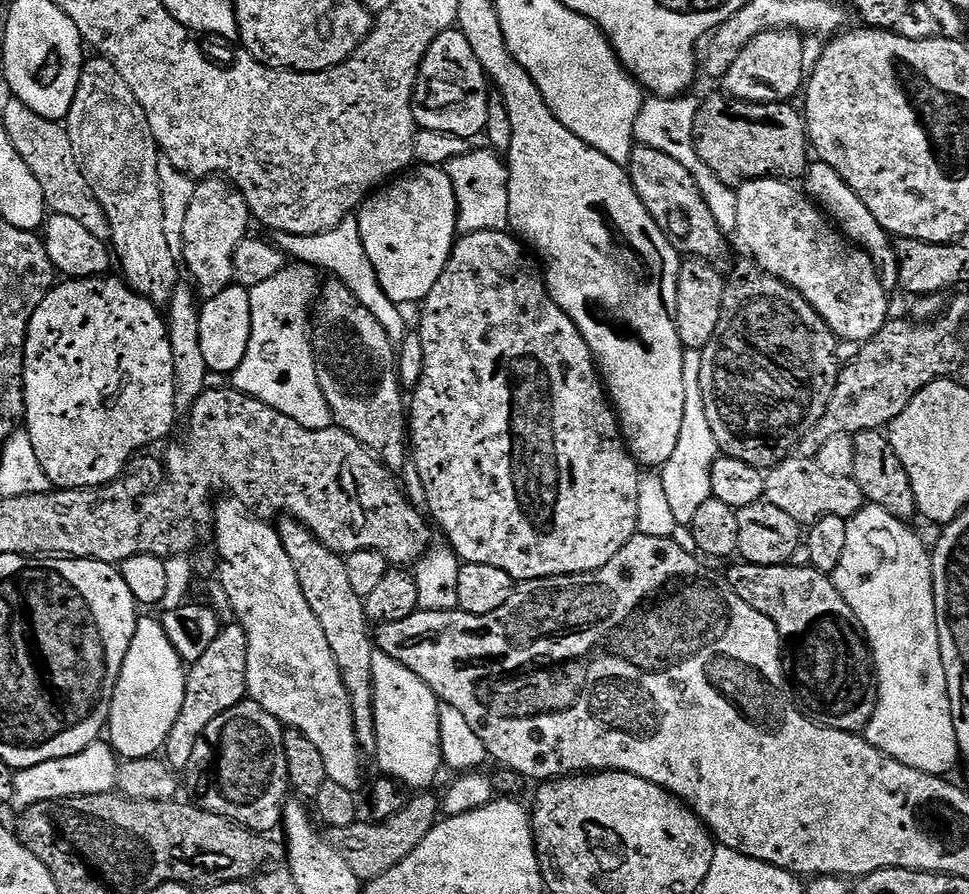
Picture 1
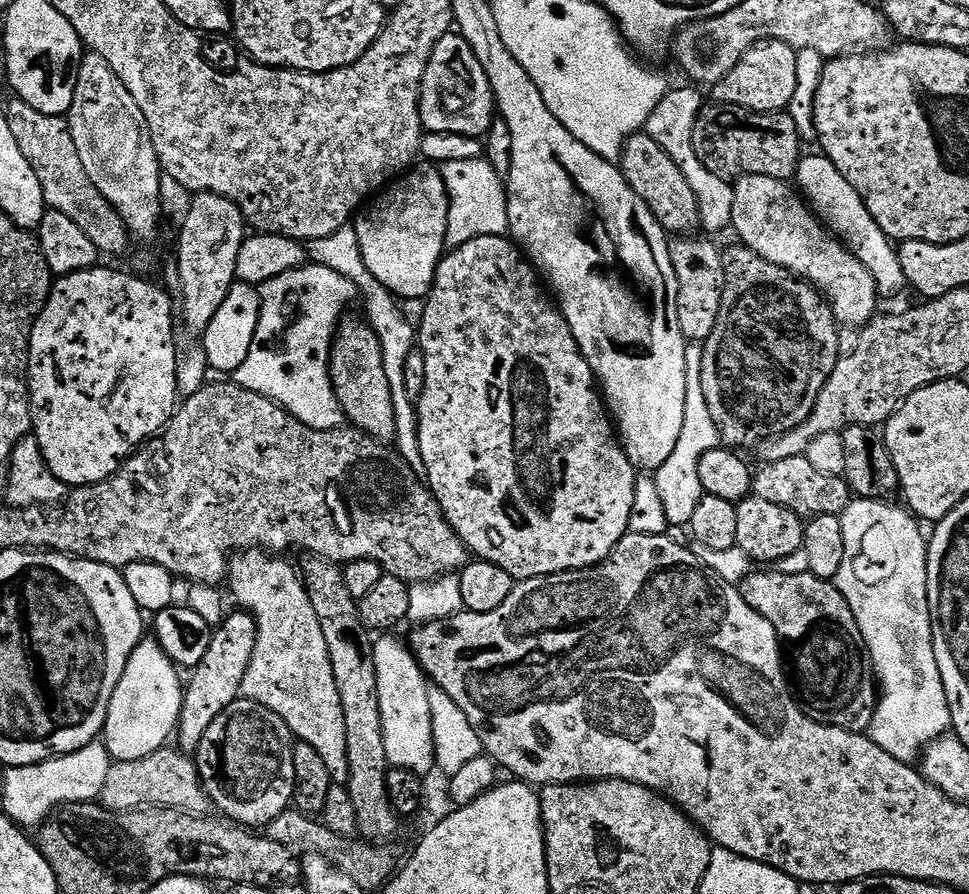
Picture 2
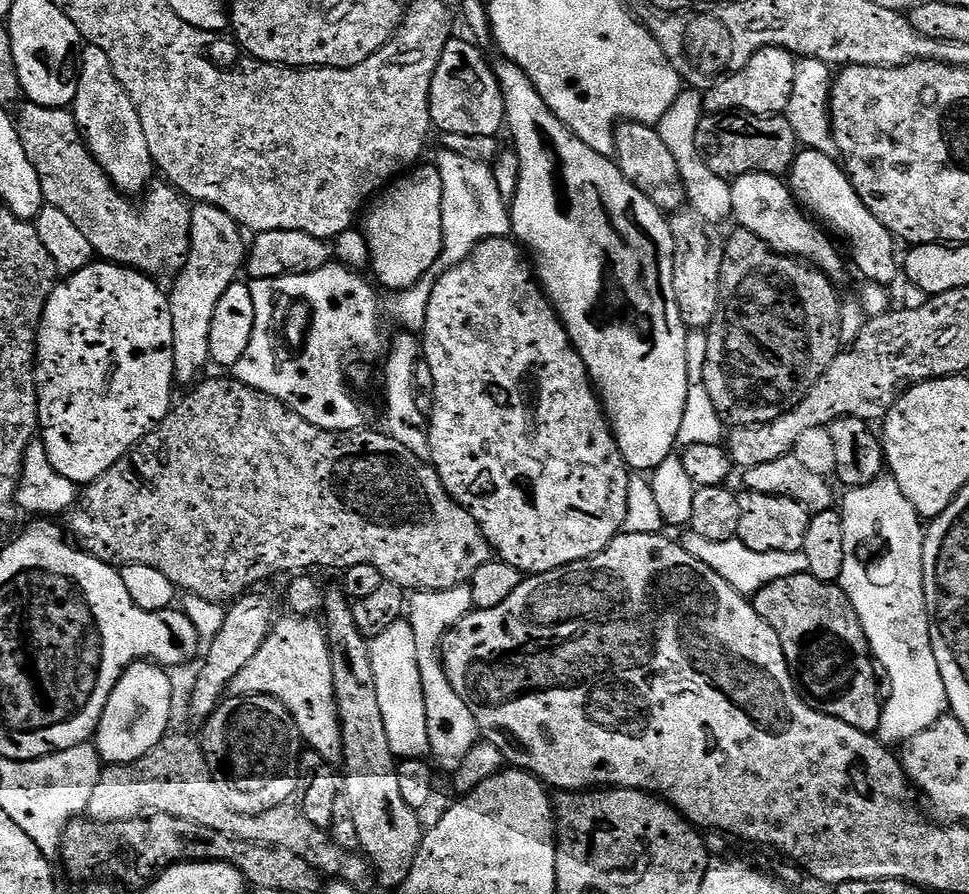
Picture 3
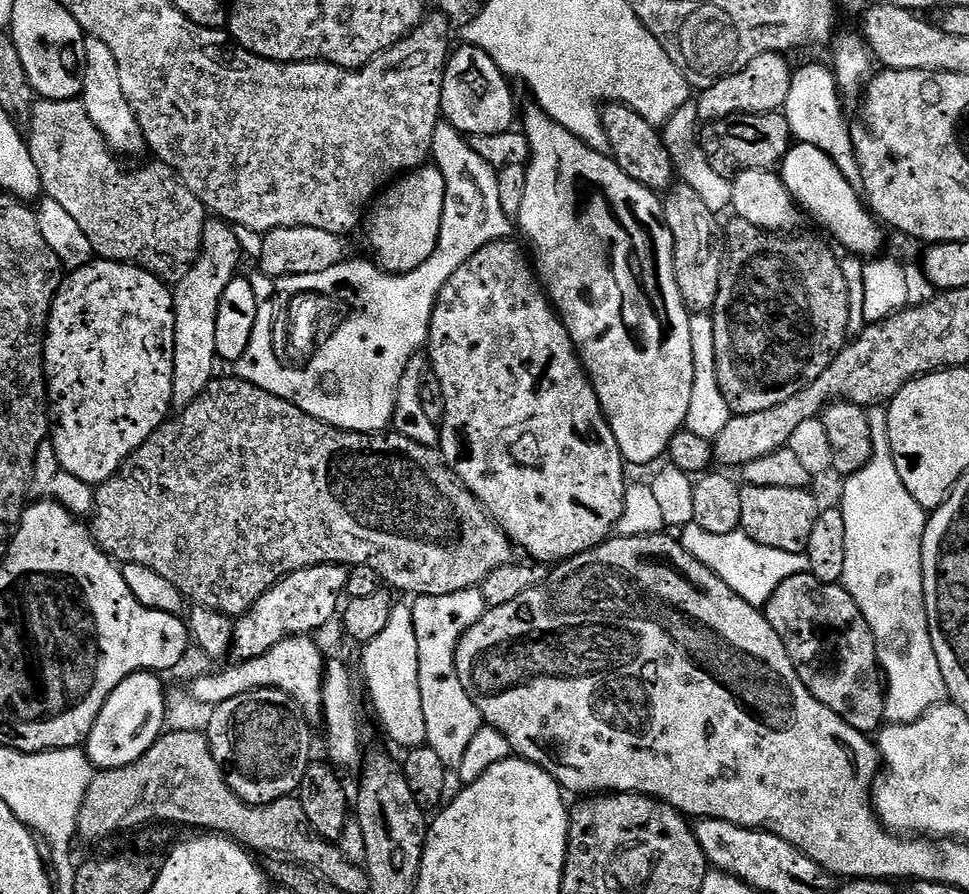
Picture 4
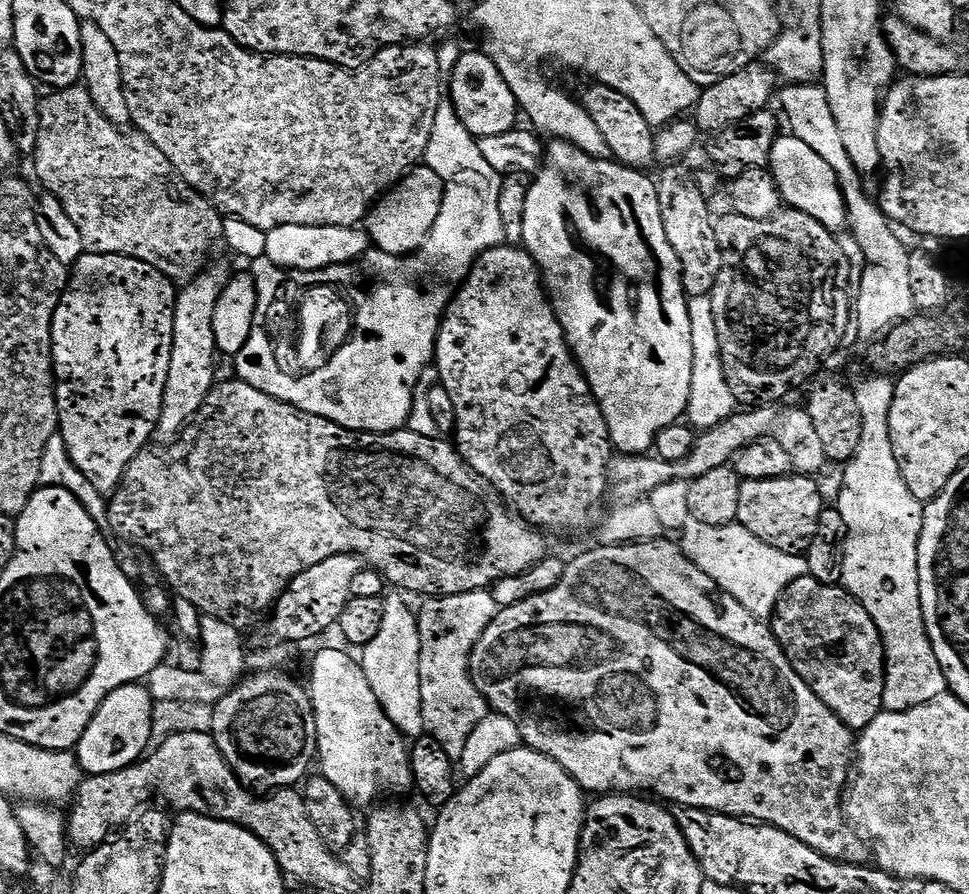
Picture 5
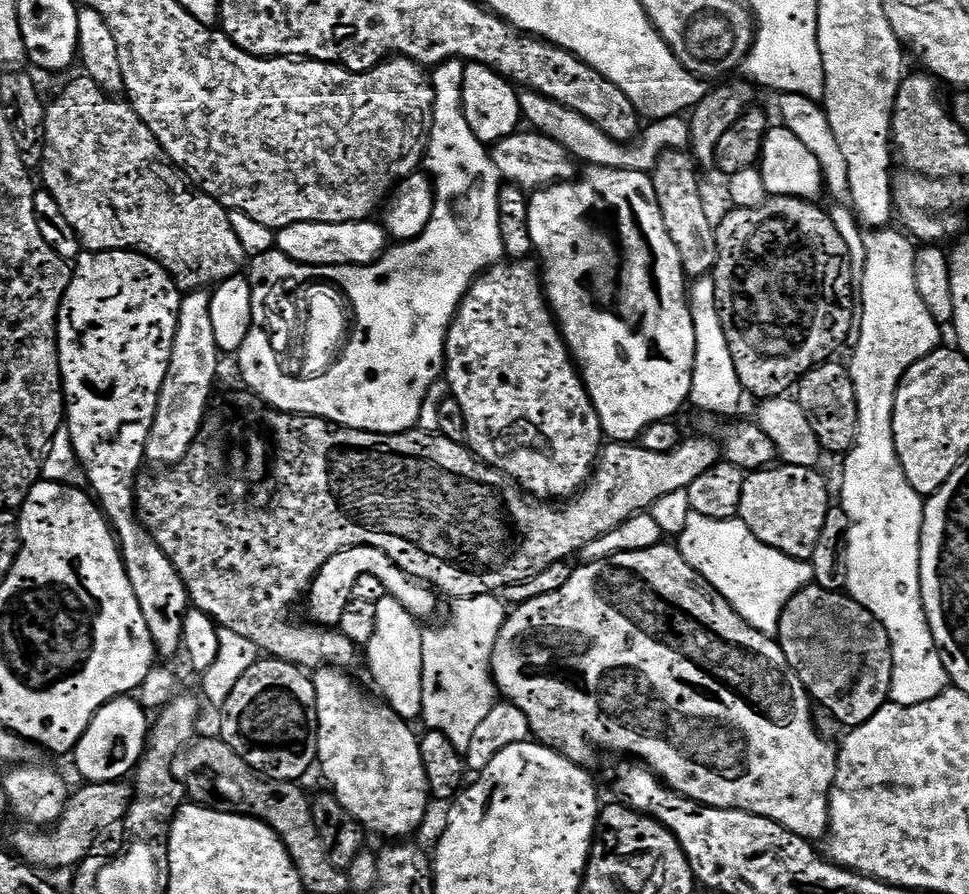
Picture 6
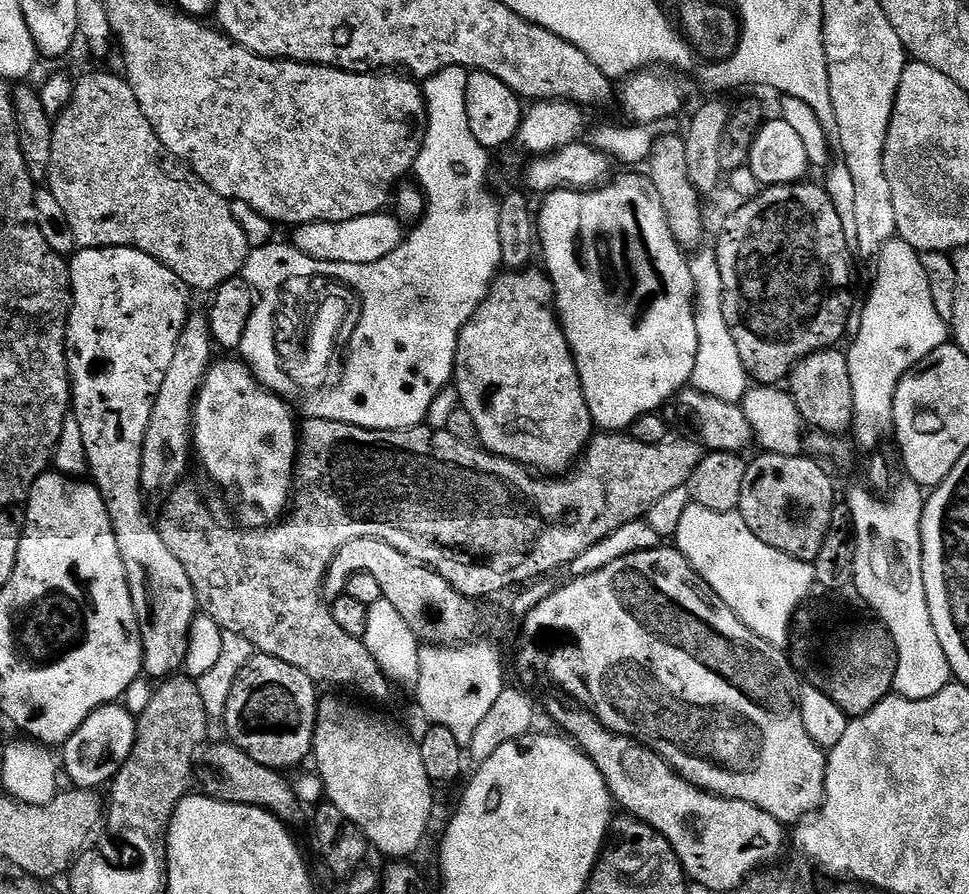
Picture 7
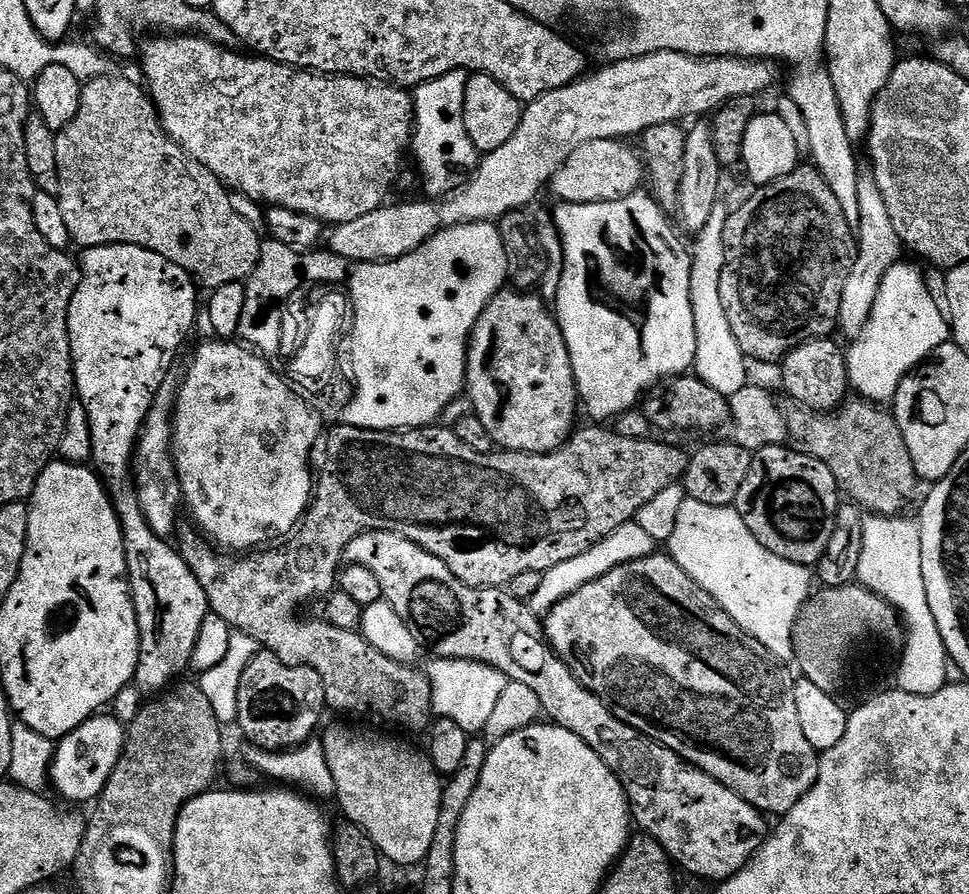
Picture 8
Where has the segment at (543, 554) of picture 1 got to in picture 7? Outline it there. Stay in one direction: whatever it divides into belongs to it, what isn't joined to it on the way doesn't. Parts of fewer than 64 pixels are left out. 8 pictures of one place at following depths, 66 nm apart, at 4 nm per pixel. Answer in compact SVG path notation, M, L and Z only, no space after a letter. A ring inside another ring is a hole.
M533 266L523 270L508 270L503 274L497 275L496 279L493 280L492 287L488 290L487 299L477 308L474 315L468 319L466 326L460 329L460 337L456 343L454 385L460 395L461 405L466 410L470 410L471 416L474 417L474 426L478 426L479 447L483 448L485 452L493 452L495 456L518 462L524 465L525 468L535 470L537 473L567 473L579 461L584 449L588 447L588 441L594 435L590 406L586 406L586 398L582 394L582 382L578 378L576 363L572 361L572 351L568 345L567 338L564 337L564 329L560 327L558 313L554 307L552 281L548 279L547 275L539 267Z

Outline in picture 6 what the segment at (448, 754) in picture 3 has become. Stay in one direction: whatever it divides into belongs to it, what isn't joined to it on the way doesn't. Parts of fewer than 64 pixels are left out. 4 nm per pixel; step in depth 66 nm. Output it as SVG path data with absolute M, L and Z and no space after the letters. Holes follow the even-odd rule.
M494 594L458 599L451 606L443 626L423 636L421 719L429 731L445 734L464 754L478 725L498 702L491 663L494 642L505 624L508 608Z

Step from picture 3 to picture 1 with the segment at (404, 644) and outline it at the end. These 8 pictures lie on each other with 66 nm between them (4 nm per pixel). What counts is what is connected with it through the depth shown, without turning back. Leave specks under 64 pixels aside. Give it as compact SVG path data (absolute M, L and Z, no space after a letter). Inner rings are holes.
M386 653L374 654L374 718L376 719L375 757L385 777L399 781L408 790L428 790L444 764L439 740L441 703L410 670Z

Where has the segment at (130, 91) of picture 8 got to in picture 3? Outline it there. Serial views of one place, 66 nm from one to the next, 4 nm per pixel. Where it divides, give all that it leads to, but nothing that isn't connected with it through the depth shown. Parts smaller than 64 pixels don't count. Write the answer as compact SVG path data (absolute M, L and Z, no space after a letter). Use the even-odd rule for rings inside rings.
M31 102L25 103L20 110L20 117L17 115L14 123L22 146L26 150L26 158L30 158L42 182L45 205L62 210L62 214L66 214L66 218L70 218L70 222L74 222L74 226L78 226L78 230L86 234L93 253L101 261L123 264L125 268L134 268L137 272L153 278L161 278L160 276L172 278L184 269L184 264L188 260L193 205L189 203L183 192L176 191L167 182L153 183L143 197L145 200L141 202L139 212L128 201L131 199L112 185L112 179L104 173L102 166L89 152L72 111L68 108L47 108Z

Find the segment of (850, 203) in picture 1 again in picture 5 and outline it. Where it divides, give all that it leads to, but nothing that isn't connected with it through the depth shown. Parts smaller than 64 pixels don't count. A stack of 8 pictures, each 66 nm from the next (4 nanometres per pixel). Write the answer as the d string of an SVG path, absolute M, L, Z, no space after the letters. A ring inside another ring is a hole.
M791 134L777 135L770 150L768 168L780 191L780 199L787 207L810 214L810 218L822 222L822 226L835 233L848 224L848 208L844 204L844 195L834 170L830 170L829 164L814 150L810 150L802 138Z

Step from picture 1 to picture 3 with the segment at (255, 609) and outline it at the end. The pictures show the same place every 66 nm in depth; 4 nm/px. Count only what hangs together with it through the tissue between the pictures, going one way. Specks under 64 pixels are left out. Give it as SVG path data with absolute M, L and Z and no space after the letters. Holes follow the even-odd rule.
M287 615L281 620L279 617L273 623L266 642L262 642L262 650L258 650L258 654L254 654L250 662L246 662L244 669L238 670L238 674L232 680L231 691L237 696L272 696L276 700L281 700L298 726L301 741L329 764L339 765L344 759L344 747L342 746L340 715L334 694L334 674L327 631L323 623L312 616Z

